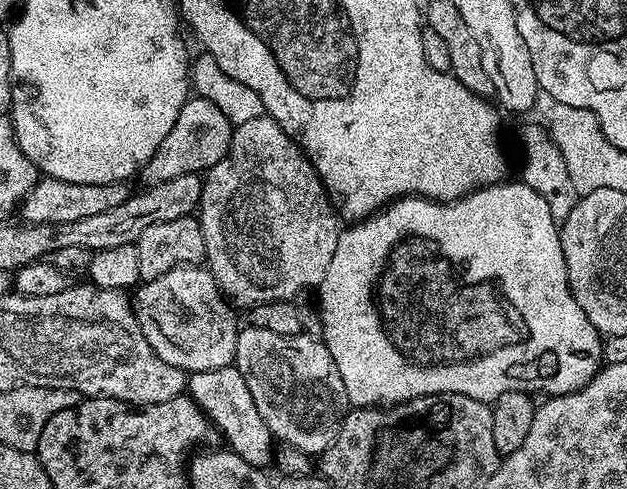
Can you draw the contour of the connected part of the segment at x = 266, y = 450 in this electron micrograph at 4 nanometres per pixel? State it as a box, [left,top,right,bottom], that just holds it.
[187,364,275,470]

